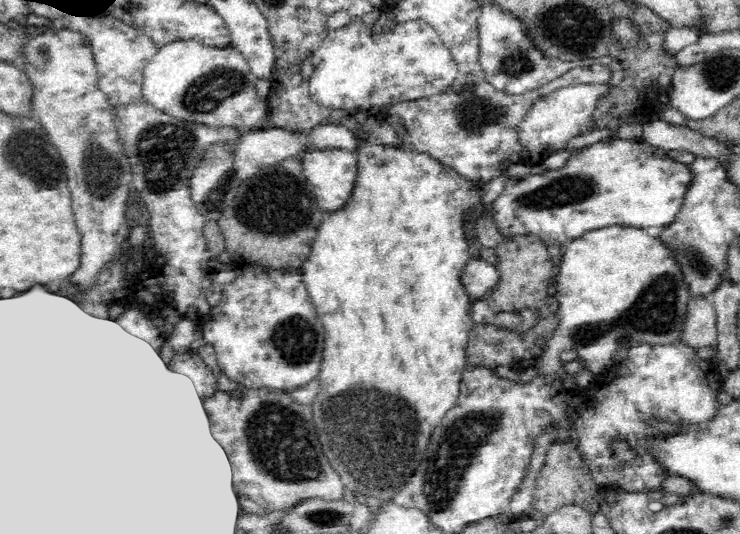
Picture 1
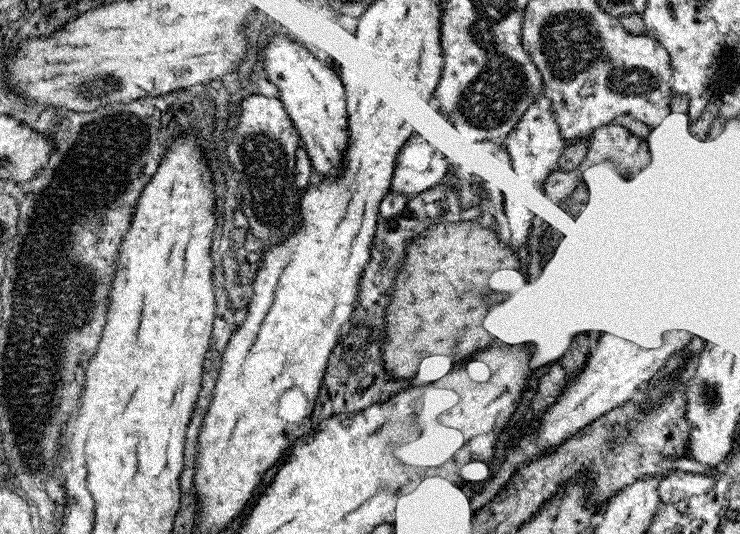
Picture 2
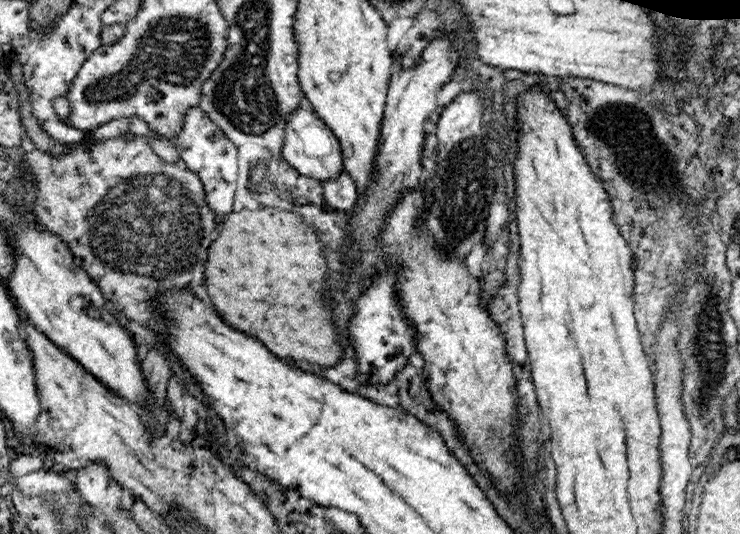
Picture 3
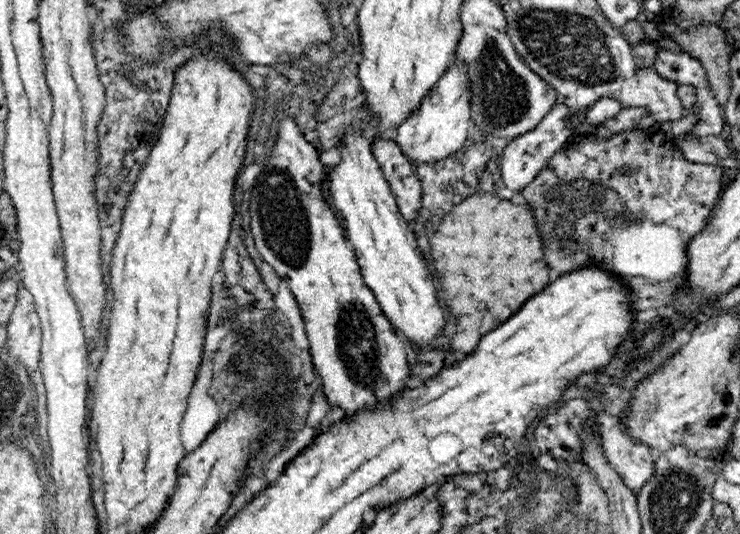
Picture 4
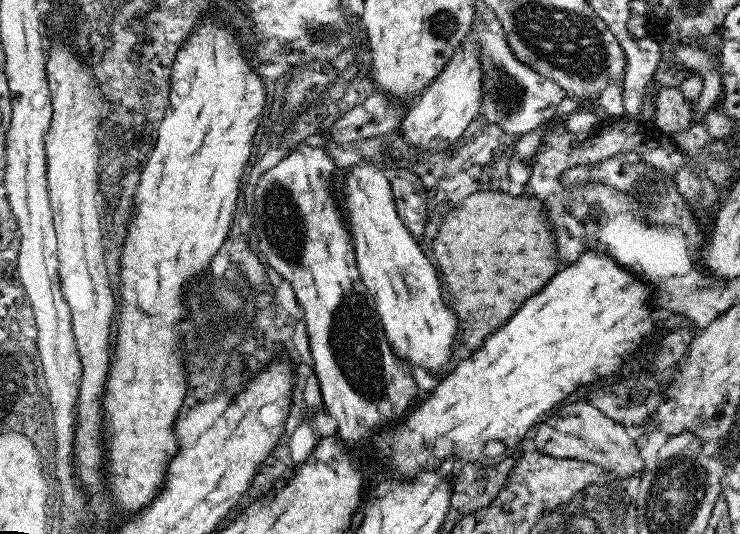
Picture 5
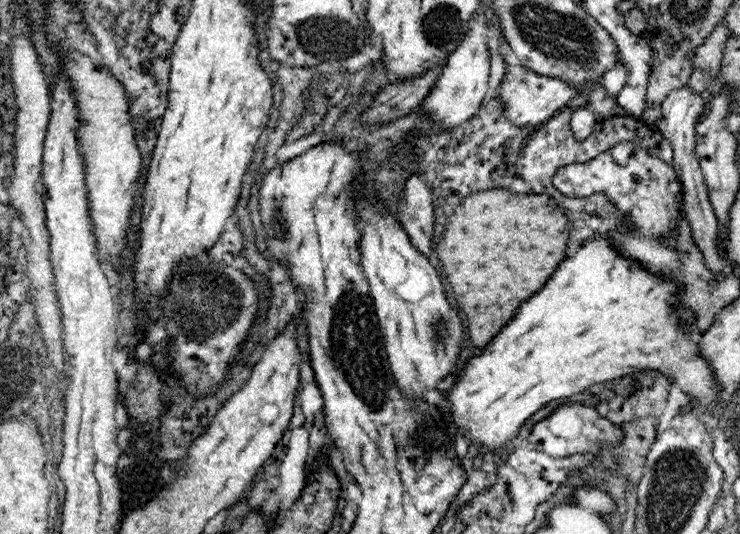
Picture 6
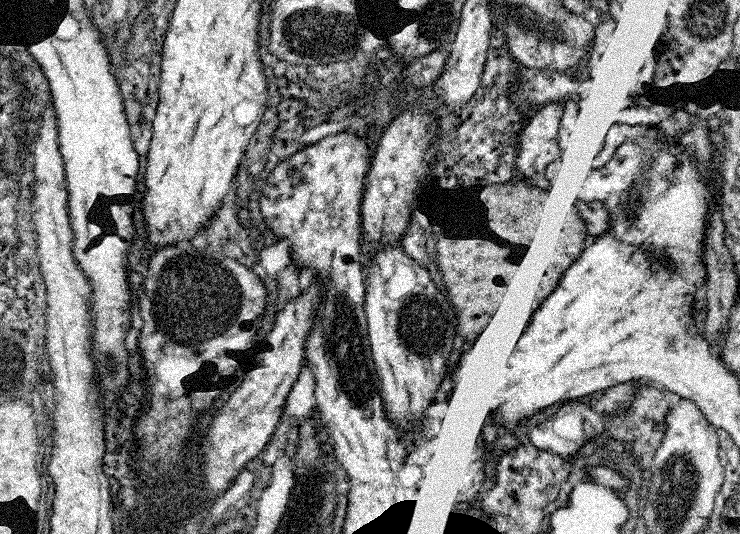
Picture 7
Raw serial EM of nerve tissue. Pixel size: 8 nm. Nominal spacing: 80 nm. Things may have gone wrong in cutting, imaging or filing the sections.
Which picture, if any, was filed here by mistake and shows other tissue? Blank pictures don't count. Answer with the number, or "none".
1

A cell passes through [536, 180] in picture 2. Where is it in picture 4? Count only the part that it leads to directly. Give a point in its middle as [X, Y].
[523, 160]

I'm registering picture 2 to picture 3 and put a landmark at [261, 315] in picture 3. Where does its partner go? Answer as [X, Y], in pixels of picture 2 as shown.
[476, 319]

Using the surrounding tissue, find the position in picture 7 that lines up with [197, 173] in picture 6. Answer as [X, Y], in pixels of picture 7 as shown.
[189, 170]

